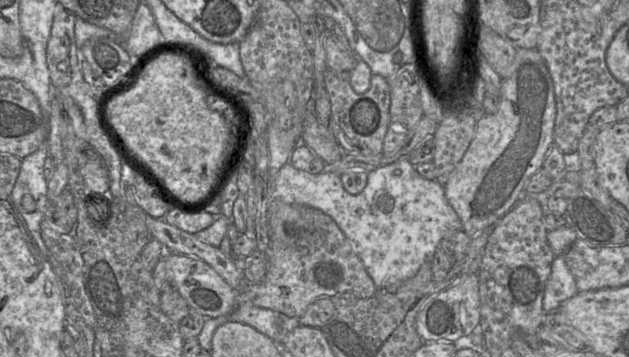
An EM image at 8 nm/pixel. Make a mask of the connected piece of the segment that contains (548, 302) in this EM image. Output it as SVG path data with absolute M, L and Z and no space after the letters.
M563 255L554 258L551 273L546 281L542 306L545 313L558 310L559 306L578 293L575 280Z

